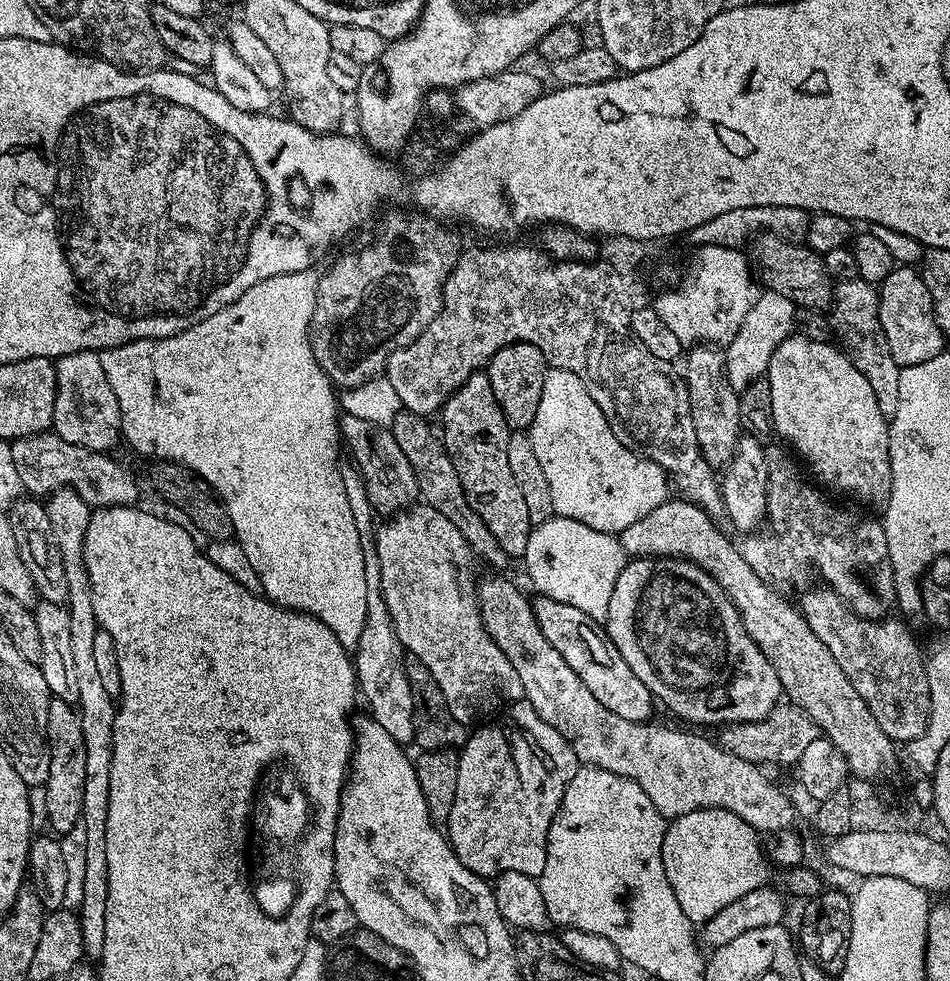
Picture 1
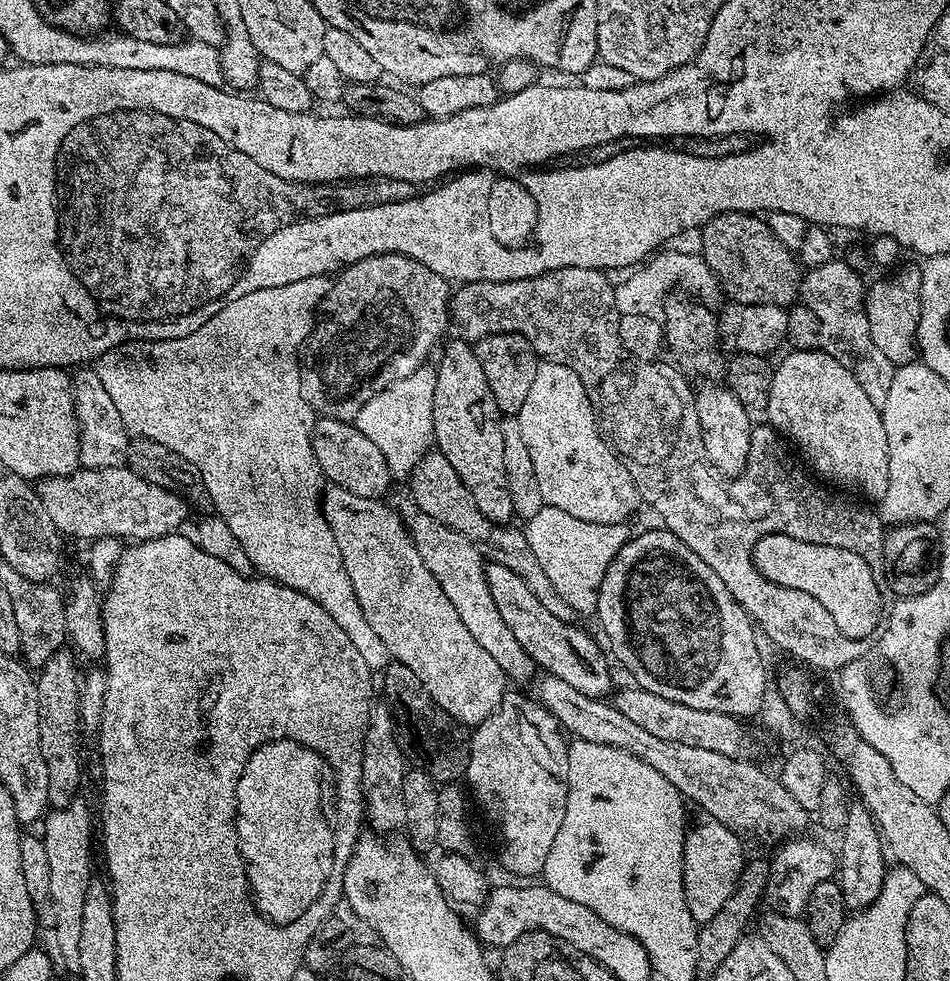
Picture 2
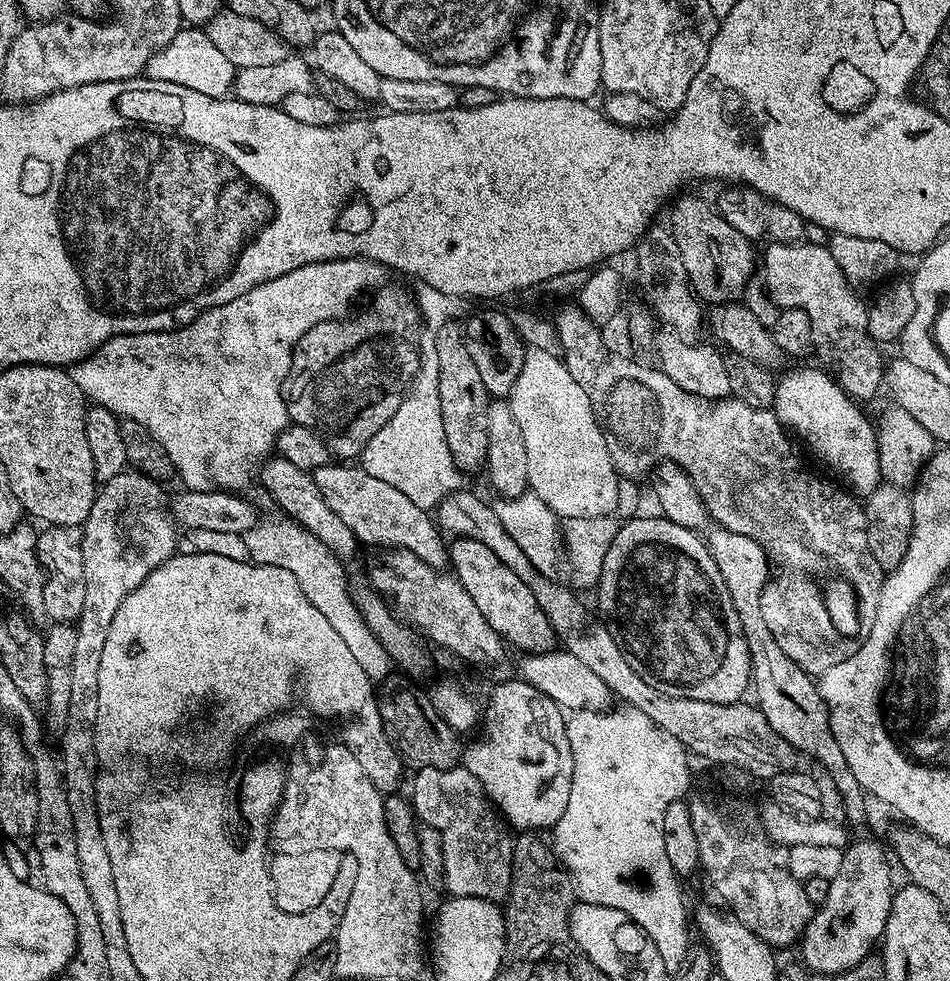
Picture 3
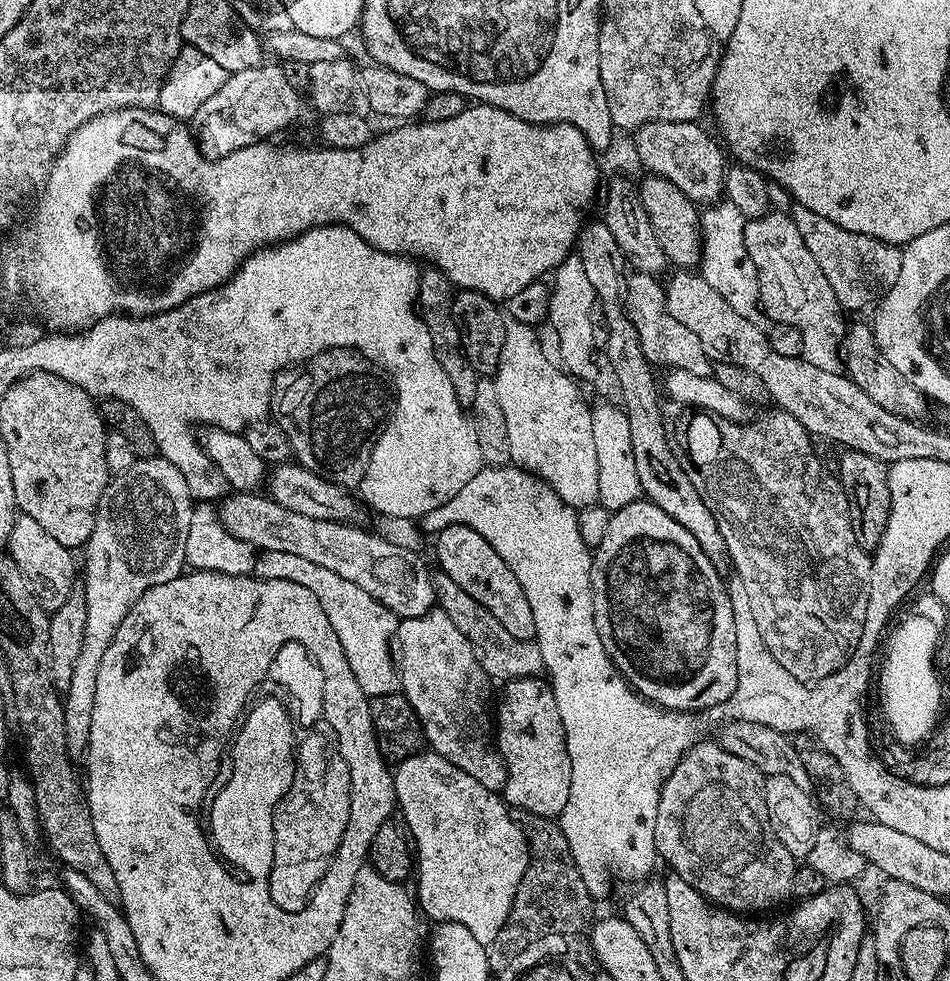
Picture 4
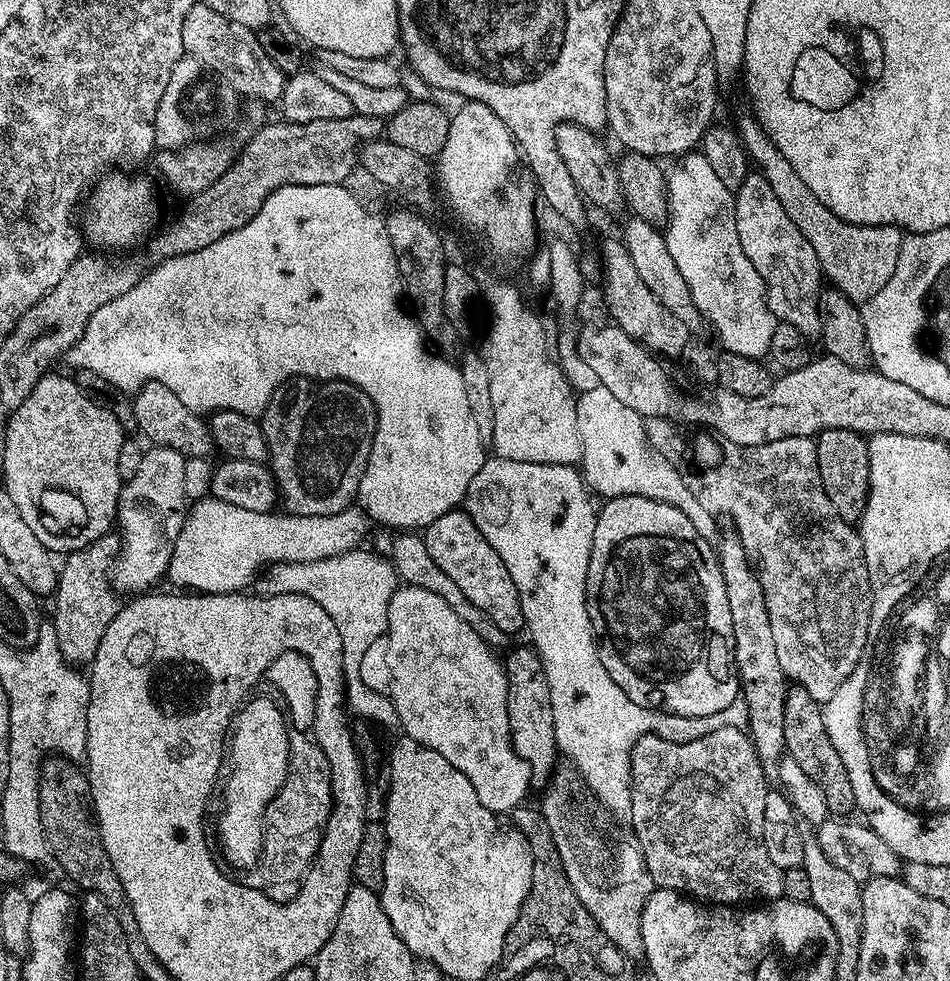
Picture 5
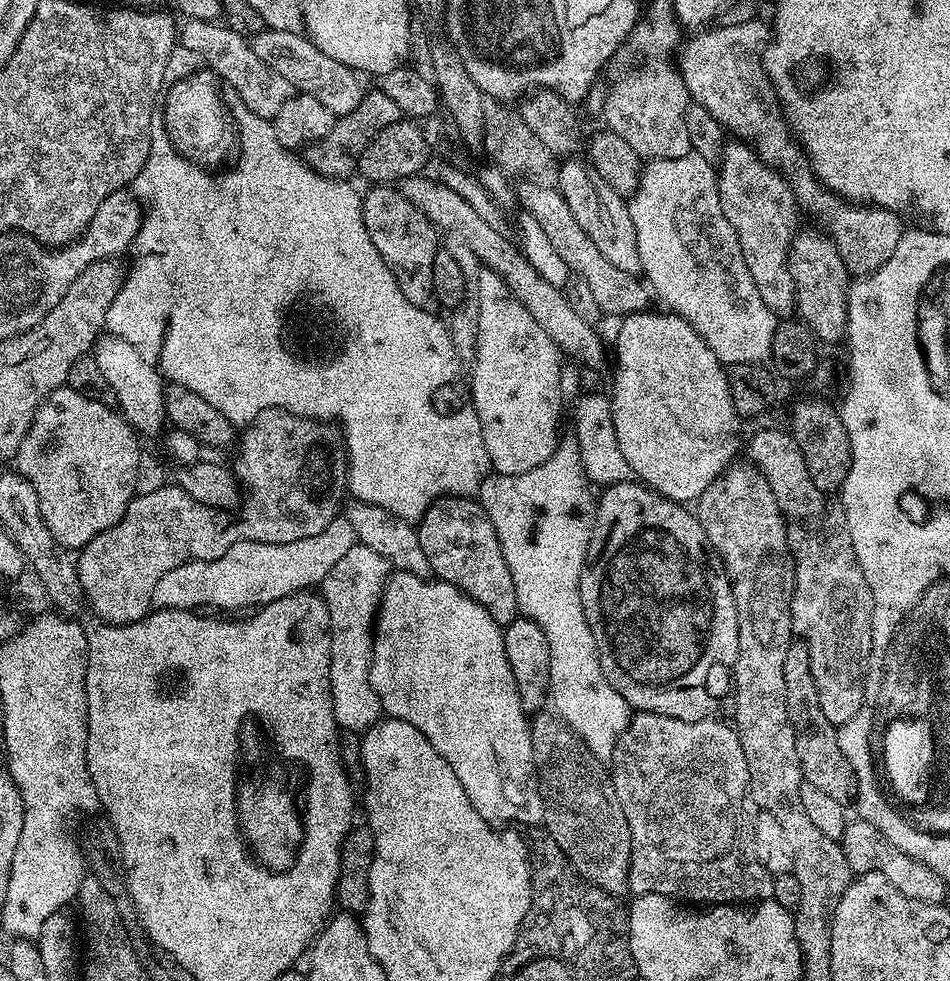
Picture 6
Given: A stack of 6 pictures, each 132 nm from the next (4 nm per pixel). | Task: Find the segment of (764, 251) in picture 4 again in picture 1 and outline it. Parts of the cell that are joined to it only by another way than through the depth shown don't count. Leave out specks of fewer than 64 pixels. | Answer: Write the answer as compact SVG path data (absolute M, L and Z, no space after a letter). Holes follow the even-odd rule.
M859 278L841 280L835 285L830 309L832 331L839 347L843 349L854 367L870 382L870 390L874 390L874 398L878 398L878 410L886 418L892 417L898 410L898 378L901 368L894 362L890 354L890 346L886 346L886 334L882 334L882 322L878 320L878 288L867 284Z

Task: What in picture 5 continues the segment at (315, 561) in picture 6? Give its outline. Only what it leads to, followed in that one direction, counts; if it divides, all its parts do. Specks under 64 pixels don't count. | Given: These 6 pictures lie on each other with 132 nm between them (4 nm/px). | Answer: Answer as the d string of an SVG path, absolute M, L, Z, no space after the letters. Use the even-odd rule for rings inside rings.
M211 494L205 495L205 500L200 500L191 505L186 513L184 521L184 529L178 534L178 543L174 546L174 554L170 558L170 566L168 567L167 579L173 580L175 587L180 590L191 590L193 593L201 592L238 592L248 587L255 581L256 577L268 567L269 564L282 564L284 562L298 562L306 564L321 560L322 558L330 558L331 556L341 556L347 552L355 552L361 547L360 544L368 536L368 523L370 517L363 508L359 506L349 506L338 510L338 514L322 514L321 516L294 516L291 514L283 514L279 516L279 511L259 512L258 510L246 510L243 506L230 506L230 502L222 502L218 498L214 498Z

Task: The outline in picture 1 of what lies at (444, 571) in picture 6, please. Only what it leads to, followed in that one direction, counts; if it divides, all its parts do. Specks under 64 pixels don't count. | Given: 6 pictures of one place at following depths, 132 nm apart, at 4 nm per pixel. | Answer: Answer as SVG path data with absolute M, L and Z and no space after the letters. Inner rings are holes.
M541 595L532 600L532 609L538 626L542 626L542 634L546 634L546 642L550 642L550 646L554 646L554 650L566 658L566 666L570 666L570 670L582 678L582 686L586 686L586 690L590 690L590 694L594 694L594 698L606 706L606 710L635 724L653 719L652 691L646 682L642 682L642 678L638 678L638 674L634 674L634 670L630 670L630 666L626 666L626 658L618 654L614 642L597 621L582 614L578 606L563 605L554 598Z

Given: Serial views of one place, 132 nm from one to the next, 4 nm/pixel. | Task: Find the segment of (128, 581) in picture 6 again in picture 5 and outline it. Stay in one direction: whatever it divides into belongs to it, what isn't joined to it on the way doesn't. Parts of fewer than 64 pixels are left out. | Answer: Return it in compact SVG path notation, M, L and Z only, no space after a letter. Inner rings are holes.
M303 378L293 386L281 386L264 407L260 428L268 443L267 463L273 476L279 499L294 516L321 516L338 514L357 499L360 479L370 458L370 446L376 433L376 407L370 397L358 386L345 380L309 382ZM109 534L67 553L59 565L60 581L56 584L54 593L56 605L52 608L50 623L52 629L56 631L58 650L62 650L62 658L66 658L66 662L70 665L91 665L93 658L98 654L98 642L102 642L102 634L106 634L106 626L110 626L110 622L120 613L122 600L116 589L112 587L111 578L112 566L119 553L119 535Z

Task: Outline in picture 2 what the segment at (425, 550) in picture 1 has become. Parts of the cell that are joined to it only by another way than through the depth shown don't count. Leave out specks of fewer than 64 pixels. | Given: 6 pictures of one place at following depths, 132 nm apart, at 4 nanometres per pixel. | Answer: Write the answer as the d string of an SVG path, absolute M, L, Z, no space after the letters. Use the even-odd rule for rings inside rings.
M333 483L322 493L327 528L334 534L334 542L338 542L346 578L350 578L350 586L354 586L354 598L358 598L358 606L370 630L382 638L382 646L386 646L389 657L397 664L410 666L410 670L422 678L422 686L426 686L430 698L434 698L446 714L465 726L478 725L504 701L506 677L502 666L474 642L470 630L466 630L462 618L458 618L458 610L454 610L442 586L438 586L438 578L426 570L422 554L418 554L401 513L387 508L384 503L383 499L358 498L358 494L350 494L350 490Z

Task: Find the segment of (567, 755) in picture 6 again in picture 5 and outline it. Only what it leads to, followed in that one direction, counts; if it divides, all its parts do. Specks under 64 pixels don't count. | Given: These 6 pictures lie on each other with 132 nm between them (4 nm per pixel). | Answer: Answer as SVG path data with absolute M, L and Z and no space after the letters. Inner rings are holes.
M571 766L557 767L548 777L548 783L543 785L542 792L544 792L544 797L538 801L538 807L546 818L546 826L550 826L550 834L554 834L554 846L558 846L558 858L562 858L566 878L574 894L578 894L578 902L586 906L590 918L598 922L606 938L610 938L610 942L618 946L618 950L625 958L643 961L642 910L646 906L646 898L650 898L654 890L654 885L646 870L642 846L638 842L636 833L631 827L624 825L623 828L619 824L621 821L600 803L600 800L588 788L586 781L580 777L579 772Z

